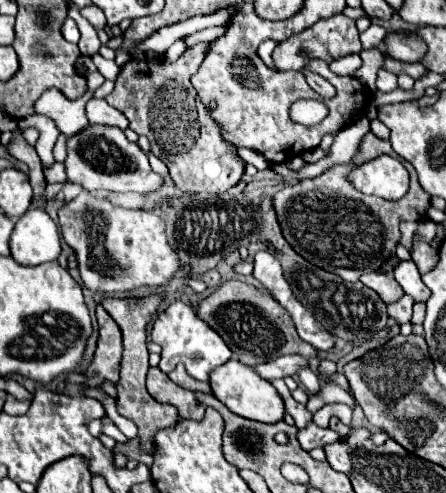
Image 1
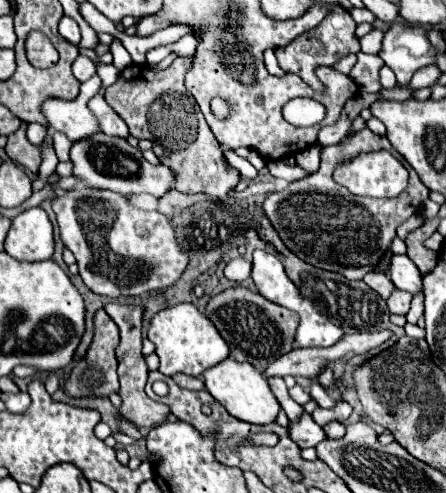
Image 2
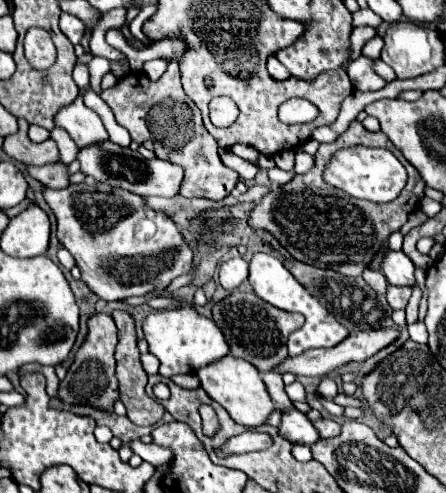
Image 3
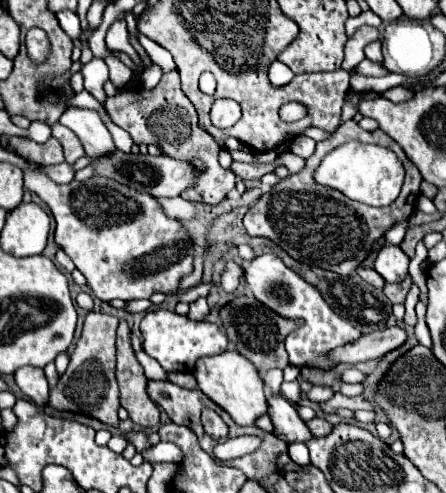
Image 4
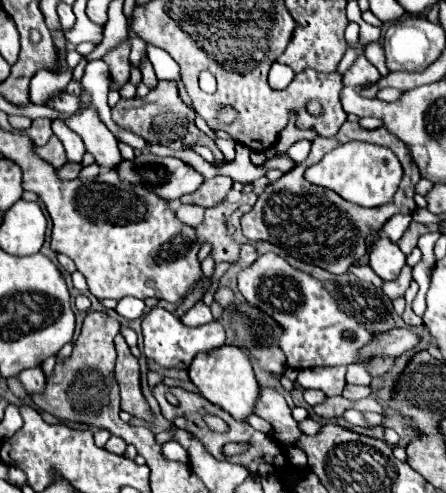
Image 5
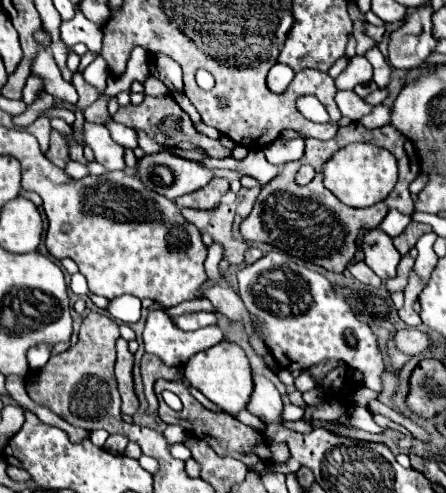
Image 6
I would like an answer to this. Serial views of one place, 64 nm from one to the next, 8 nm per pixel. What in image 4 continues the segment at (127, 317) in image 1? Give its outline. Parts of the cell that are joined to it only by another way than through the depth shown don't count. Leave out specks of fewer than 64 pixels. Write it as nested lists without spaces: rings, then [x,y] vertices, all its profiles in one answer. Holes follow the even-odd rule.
[[[120,320],[118,326],[116,348],[118,348],[116,378],[120,384],[120,405],[126,408],[130,419],[141,427],[157,425],[160,421],[160,410],[146,394],[146,376],[130,346],[130,328],[124,320]]]

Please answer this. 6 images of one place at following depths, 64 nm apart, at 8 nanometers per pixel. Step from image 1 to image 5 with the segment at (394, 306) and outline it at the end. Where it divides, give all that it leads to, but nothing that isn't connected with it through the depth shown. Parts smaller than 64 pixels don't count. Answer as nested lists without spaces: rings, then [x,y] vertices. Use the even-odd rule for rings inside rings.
[[[406,264],[404,268],[402,268],[402,272],[400,272],[400,276],[396,278],[396,280],[390,280],[390,282],[384,282],[384,286],[382,286],[382,290],[384,290],[384,294],[388,296],[388,298],[398,298],[398,296],[402,296],[404,292],[406,292],[406,288],[408,288],[408,284],[412,282],[412,268]]]

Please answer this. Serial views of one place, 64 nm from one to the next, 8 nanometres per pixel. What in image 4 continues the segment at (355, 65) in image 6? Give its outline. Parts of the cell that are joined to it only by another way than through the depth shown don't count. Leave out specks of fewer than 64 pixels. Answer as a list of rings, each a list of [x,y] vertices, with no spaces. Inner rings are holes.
[[[362,60],[356,68],[354,68],[356,74],[360,76],[386,76],[388,70],[382,66],[382,64],[376,64],[376,62],[370,62],[370,60]]]

